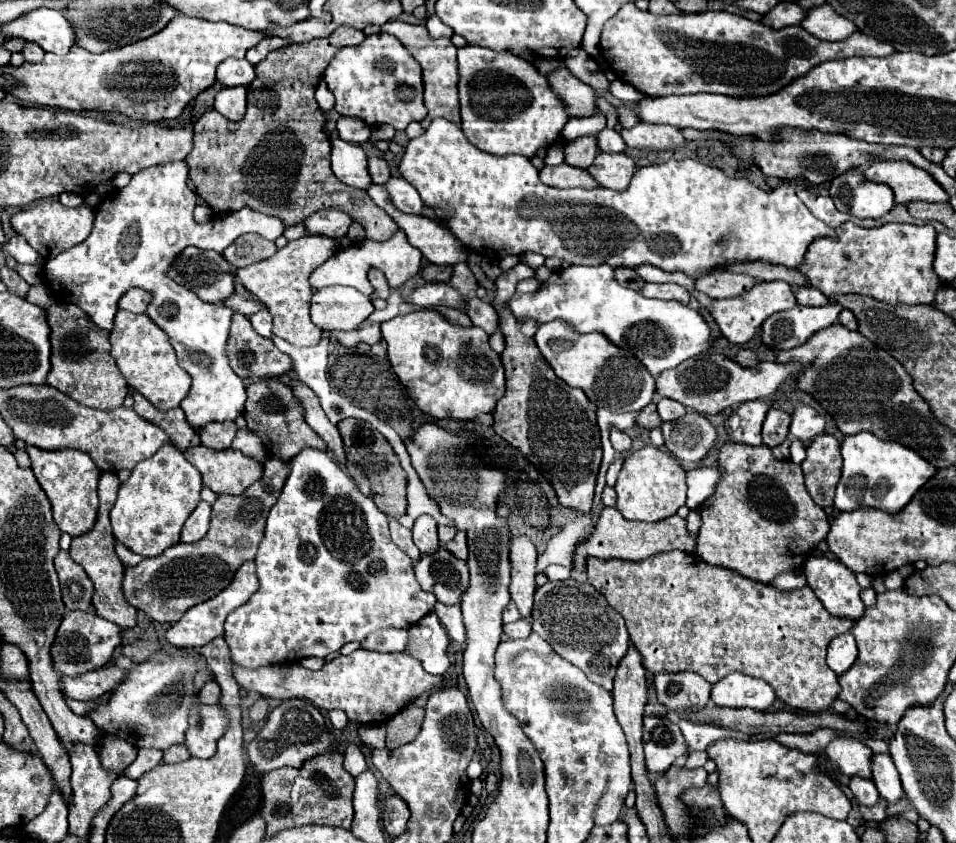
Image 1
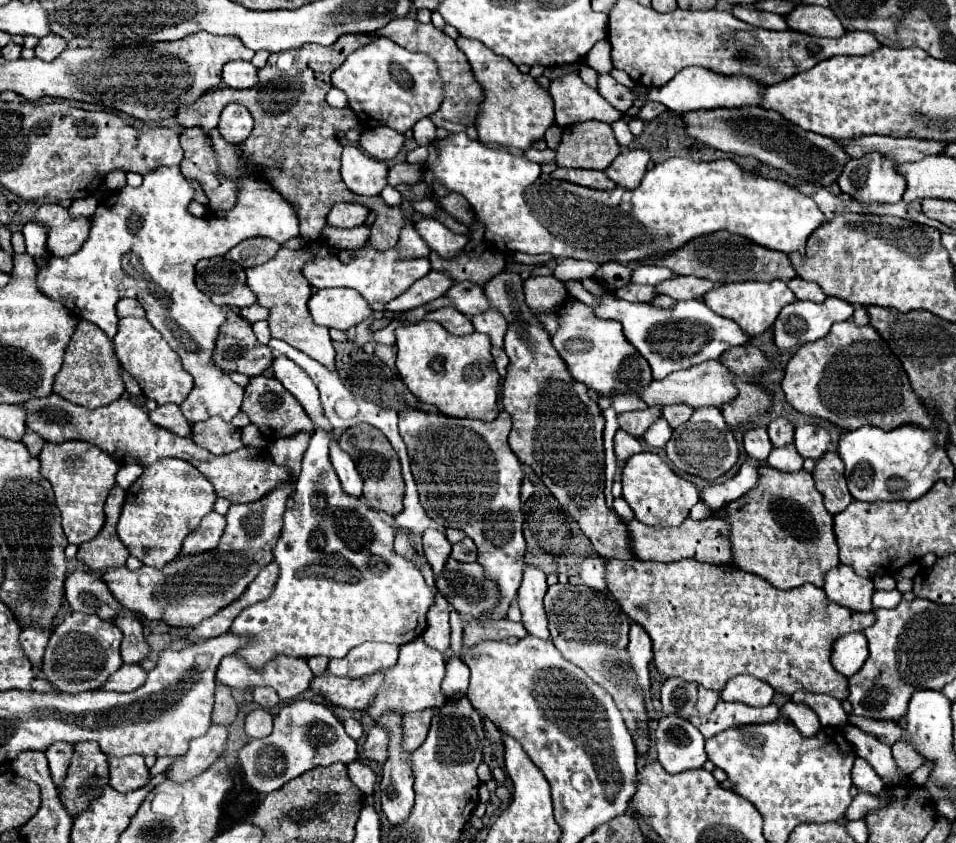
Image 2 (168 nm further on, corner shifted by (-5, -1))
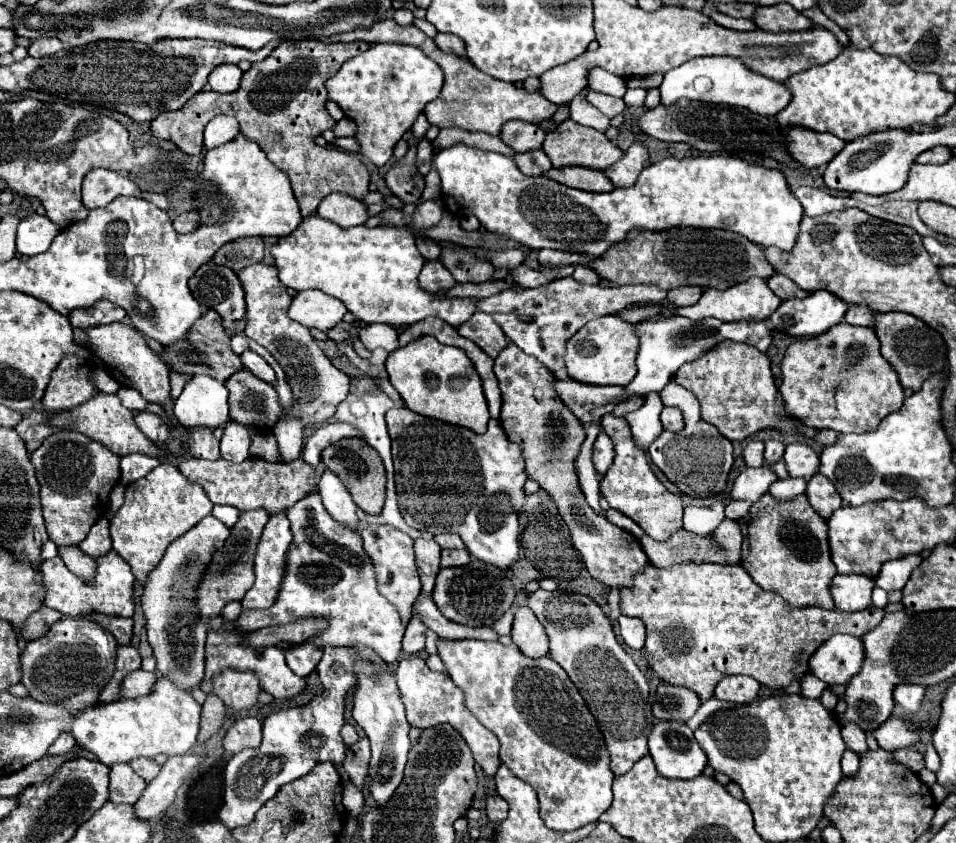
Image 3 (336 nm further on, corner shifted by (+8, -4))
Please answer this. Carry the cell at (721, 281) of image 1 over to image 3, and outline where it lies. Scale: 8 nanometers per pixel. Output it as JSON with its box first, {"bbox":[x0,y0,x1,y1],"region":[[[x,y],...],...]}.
{"bbox":[477,278,667,372],"region":[[[561,278],[531,290],[505,290],[491,298],[477,300],[477,310],[493,314],[495,322],[501,324],[505,336],[515,342],[523,352],[535,356],[551,372],[563,368],[565,340],[569,340],[583,324],[595,316],[615,314],[619,310],[643,304],[657,304],[667,298],[667,290],[655,284],[629,284],[629,286],[583,286],[573,278]]]}

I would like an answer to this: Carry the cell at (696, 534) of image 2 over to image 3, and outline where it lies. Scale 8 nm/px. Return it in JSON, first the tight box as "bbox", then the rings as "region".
{"bbox":[639,518,741,568],"region":[[[725,518],[711,536],[699,536],[687,530],[677,530],[671,540],[659,542],[659,540],[651,540],[651,536],[641,536],[639,544],[643,548],[643,552],[649,558],[649,564],[659,566],[659,568],[667,568],[673,564],[683,564],[683,562],[693,562],[693,564],[703,564],[703,562],[713,562],[713,564],[739,564],[739,552],[741,552],[741,528],[735,520]]]}

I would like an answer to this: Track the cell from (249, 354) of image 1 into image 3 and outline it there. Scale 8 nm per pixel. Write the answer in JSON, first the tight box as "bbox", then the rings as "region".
{"bbox":[161,310,243,382],"region":[[[209,310],[207,314],[201,316],[201,320],[197,320],[195,328],[191,328],[191,332],[187,334],[187,340],[181,340],[179,344],[173,344],[171,348],[165,348],[165,354],[161,356],[161,360],[165,360],[175,372],[181,374],[207,374],[219,382],[225,382],[231,374],[235,374],[237,370],[243,370],[243,362],[241,358],[231,350],[231,338],[225,332],[225,328],[221,326],[221,318],[219,314],[215,314],[213,310]]]}

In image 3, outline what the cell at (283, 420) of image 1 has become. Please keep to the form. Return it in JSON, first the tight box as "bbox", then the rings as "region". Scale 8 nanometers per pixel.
{"bbox":[227,370,283,432],"region":[[[249,370],[235,372],[227,382],[231,420],[251,426],[259,432],[271,432],[281,420],[283,406],[271,384],[259,380]]]}

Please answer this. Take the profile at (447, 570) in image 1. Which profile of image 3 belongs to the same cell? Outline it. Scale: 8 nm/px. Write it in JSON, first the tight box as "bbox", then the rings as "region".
{"bbox":[433,558,517,626],"region":[[[473,558],[467,566],[441,568],[433,590],[433,602],[437,604],[441,614],[453,622],[465,626],[493,626],[495,620],[499,620],[499,616],[509,610],[515,594],[517,590],[513,582],[503,572],[497,572],[495,568],[491,568],[491,564],[483,564]]]}

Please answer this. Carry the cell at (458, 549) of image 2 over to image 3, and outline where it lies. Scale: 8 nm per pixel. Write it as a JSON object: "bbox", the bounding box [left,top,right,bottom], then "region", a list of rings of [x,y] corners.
{"bbox":[441,548,471,566],"region":[[[465,548],[441,552],[441,566],[465,566],[465,564],[469,564],[469,560],[471,560],[471,556]]]}

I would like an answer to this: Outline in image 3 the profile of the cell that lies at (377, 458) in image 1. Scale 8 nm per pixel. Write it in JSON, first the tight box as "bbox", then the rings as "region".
{"bbox":[321,438,385,514],"region":[[[343,438],[331,446],[327,446],[321,454],[325,466],[335,472],[337,476],[349,476],[345,480],[347,490],[353,496],[353,502],[367,514],[379,514],[385,502],[385,468],[383,462],[379,460],[379,454],[375,448],[371,448],[365,440],[361,438]]]}

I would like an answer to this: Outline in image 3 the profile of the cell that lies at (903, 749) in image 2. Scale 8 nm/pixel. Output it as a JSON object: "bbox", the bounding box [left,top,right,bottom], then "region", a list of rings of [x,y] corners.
{"bbox":[891,748,923,772],"region":[[[899,748],[899,750],[893,750],[891,756],[893,756],[895,762],[903,764],[905,768],[909,768],[909,770],[913,770],[913,772],[919,772],[919,770],[923,768],[923,756],[921,756],[919,752],[911,750],[911,748]]]}

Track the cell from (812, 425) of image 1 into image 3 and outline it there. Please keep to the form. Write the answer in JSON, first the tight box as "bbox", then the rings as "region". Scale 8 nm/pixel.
{"bbox":[783,442,819,480],"region":[[[803,442],[787,444],[783,460],[785,460],[791,476],[801,476],[805,480],[809,480],[819,468],[819,454]]]}

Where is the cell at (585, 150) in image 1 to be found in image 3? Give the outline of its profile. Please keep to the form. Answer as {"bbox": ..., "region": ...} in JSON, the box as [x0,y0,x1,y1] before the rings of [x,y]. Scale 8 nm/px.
{"bbox":[543,118,623,170],"region":[[[571,118],[561,122],[553,132],[547,132],[547,138],[543,142],[543,152],[549,156],[553,168],[585,166],[585,168],[593,168],[593,170],[605,170],[623,156],[623,152],[611,140],[607,140],[607,136],[603,132],[581,126],[581,124],[573,122]]]}

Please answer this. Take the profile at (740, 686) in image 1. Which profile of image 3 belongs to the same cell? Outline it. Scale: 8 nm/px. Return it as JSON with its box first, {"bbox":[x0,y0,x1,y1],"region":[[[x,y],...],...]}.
{"bbox":[715,676,761,704],"region":[[[727,676],[715,688],[715,698],[737,702],[737,704],[751,704],[757,700],[761,684],[751,676]]]}

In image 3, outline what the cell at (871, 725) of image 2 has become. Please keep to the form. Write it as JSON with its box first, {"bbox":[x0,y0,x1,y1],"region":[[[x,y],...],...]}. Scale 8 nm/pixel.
{"bbox":[871,716,919,752],"region":[[[891,716],[887,722],[883,722],[871,734],[877,740],[877,744],[889,752],[897,750],[897,748],[907,748],[919,740],[917,728],[913,724],[901,720],[901,718],[895,718],[895,716]]]}

